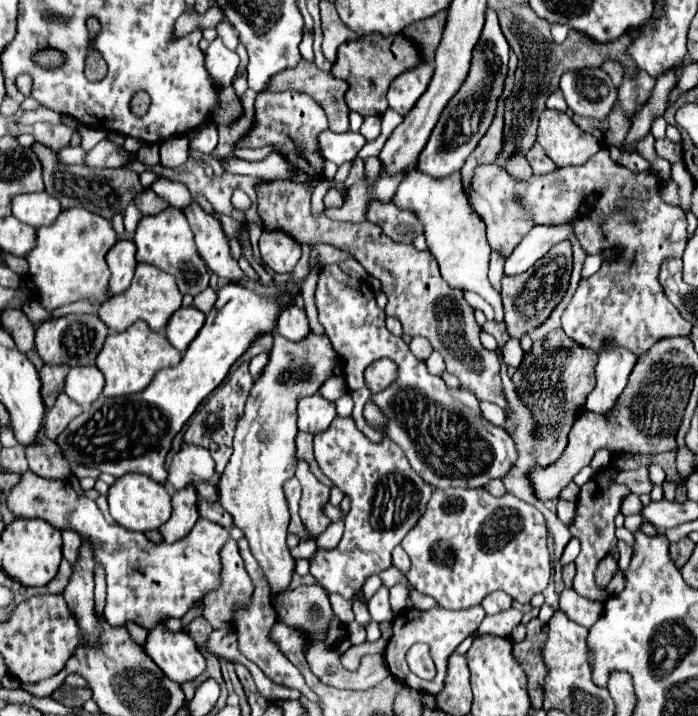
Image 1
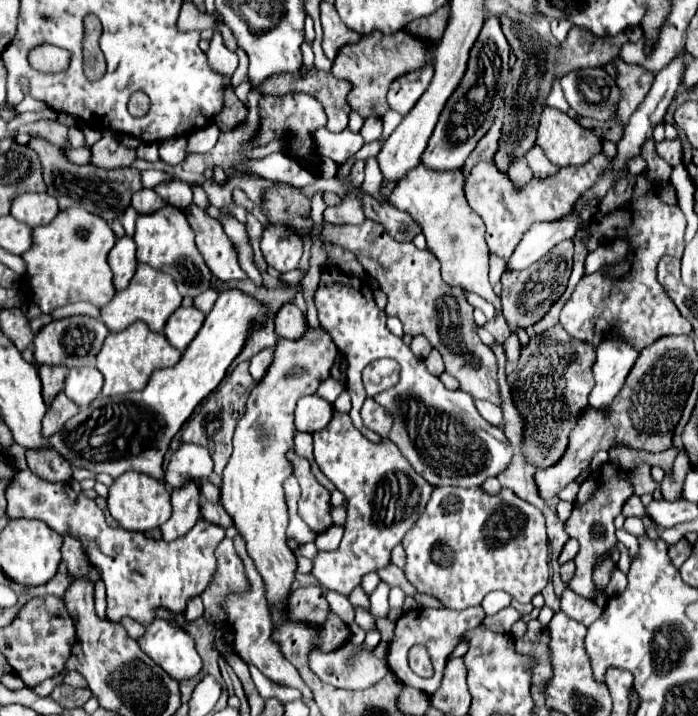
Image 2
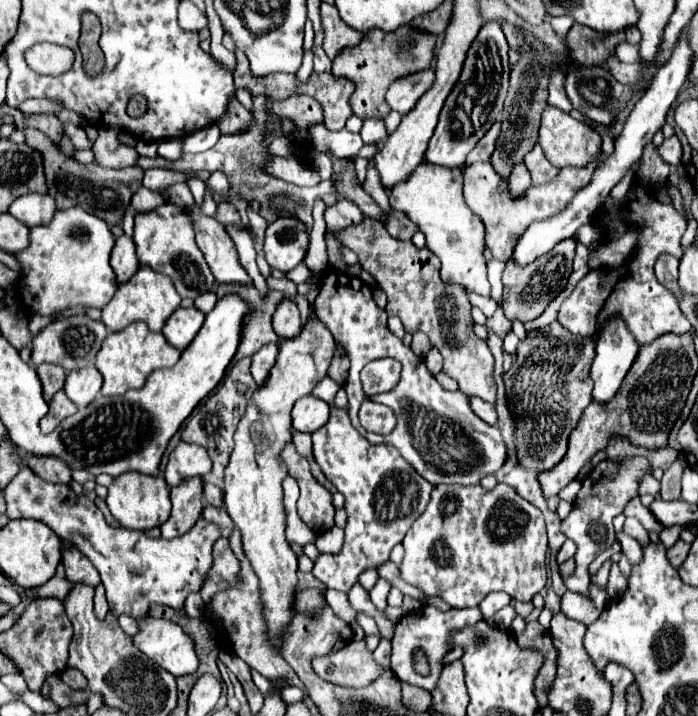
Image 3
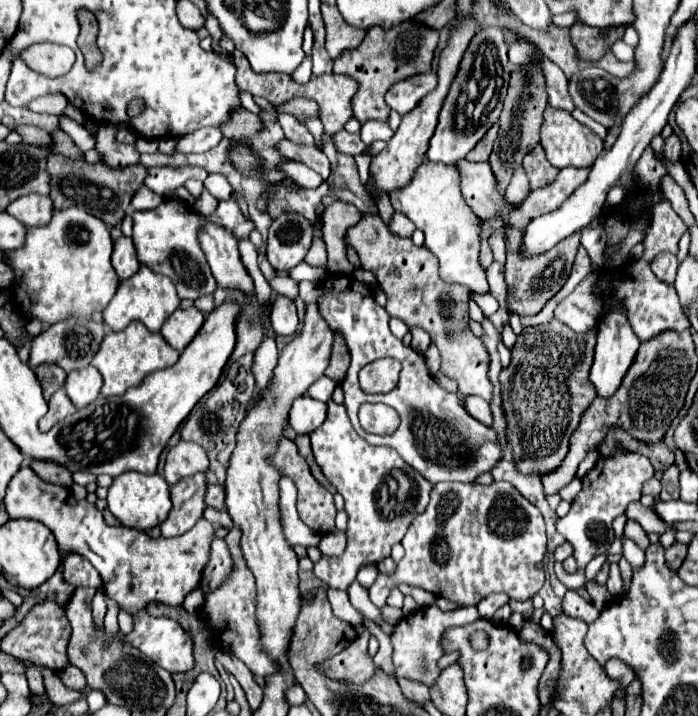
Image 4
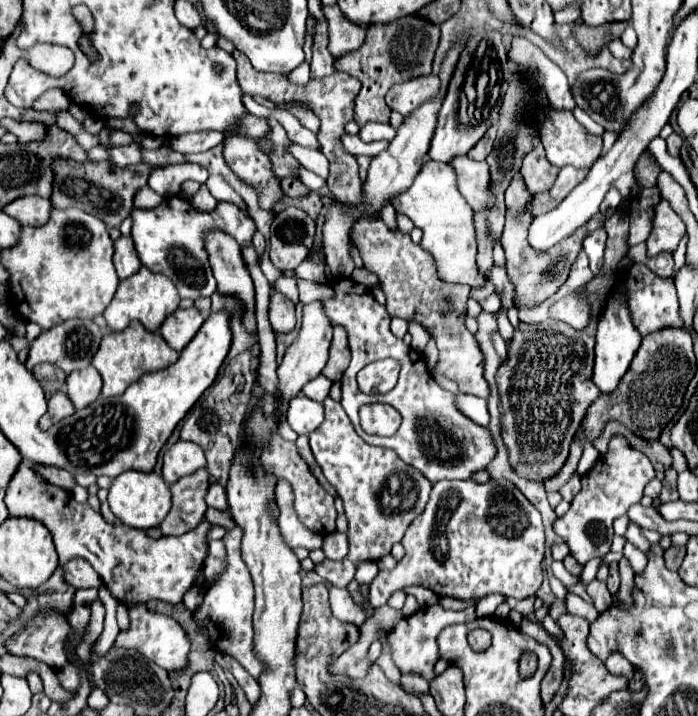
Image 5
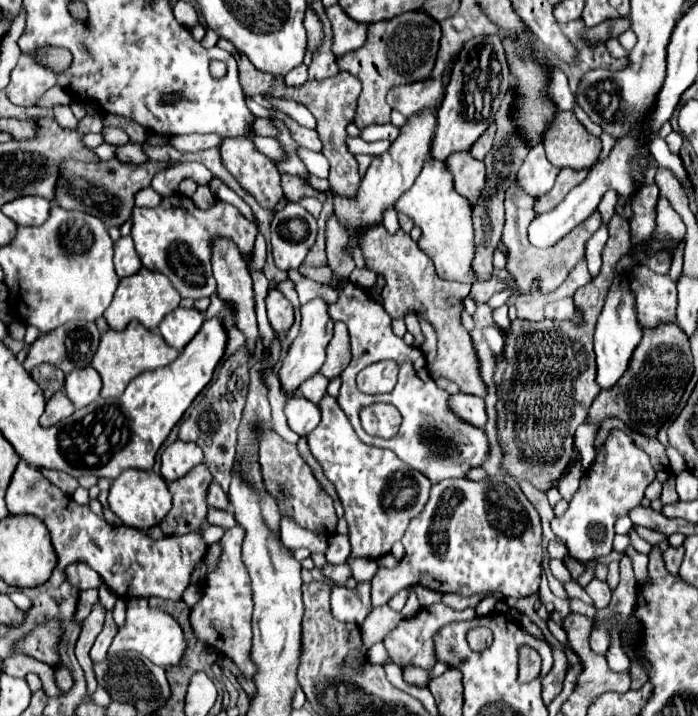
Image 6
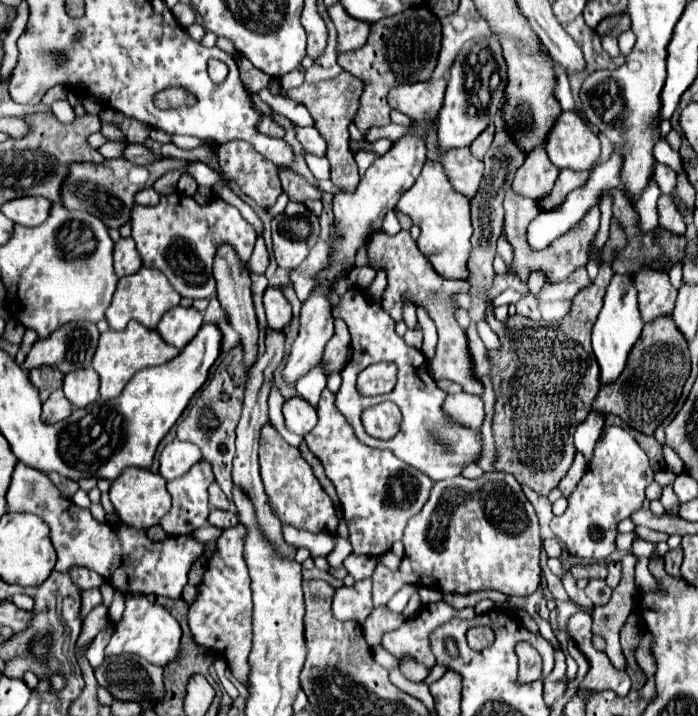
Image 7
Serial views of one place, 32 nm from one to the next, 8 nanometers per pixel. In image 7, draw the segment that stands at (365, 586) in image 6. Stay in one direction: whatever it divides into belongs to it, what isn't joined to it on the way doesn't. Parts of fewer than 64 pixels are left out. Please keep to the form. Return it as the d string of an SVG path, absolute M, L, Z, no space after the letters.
M371 578L358 581L350 588L336 588L332 610L338 620L354 620L362 624L373 609Z

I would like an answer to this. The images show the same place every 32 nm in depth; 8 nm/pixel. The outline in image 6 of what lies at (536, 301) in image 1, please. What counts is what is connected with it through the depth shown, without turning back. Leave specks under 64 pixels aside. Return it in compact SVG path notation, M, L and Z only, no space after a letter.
M516 182L506 190L506 202L504 202L506 204L506 224L504 224L504 232L502 232L502 244L508 250L506 270L518 284L520 294L532 294L532 292L550 294L564 282L570 268L574 268L582 260L586 240L596 232L602 218L600 218L600 212L594 212L584 224L580 224L580 228L574 228L574 232L564 236L564 240L558 240L548 250L538 250L538 248L530 246L527 238L528 226L536 216L534 203L535 199L528 196Z

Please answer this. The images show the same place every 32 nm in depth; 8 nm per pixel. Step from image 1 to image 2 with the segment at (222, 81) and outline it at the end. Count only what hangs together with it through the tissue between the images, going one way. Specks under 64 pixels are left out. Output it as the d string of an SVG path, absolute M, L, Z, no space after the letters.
M214 28L214 38L212 38L212 42L210 42L210 48L208 48L206 56L208 56L210 68L212 68L216 74L224 76L224 78L230 78L230 76L234 74L236 66L238 66L238 56L236 56L236 52L230 52L230 50L222 44L222 36L220 36L220 32L218 32L216 28Z

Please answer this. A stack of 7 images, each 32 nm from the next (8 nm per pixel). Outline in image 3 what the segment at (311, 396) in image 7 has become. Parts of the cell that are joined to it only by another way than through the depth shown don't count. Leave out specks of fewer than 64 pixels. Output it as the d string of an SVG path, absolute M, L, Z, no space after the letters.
M324 378L320 384L316 384L316 388L314 388L314 396L318 396L318 398L322 398L324 402L334 402L334 396L336 396L336 390L340 390L342 386L338 384L338 382L334 382L332 378Z

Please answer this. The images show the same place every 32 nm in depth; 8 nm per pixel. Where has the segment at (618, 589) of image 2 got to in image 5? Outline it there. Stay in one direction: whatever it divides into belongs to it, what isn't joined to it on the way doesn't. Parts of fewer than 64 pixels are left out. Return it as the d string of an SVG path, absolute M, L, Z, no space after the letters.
M612 562L610 564L610 576L608 576L608 590L613 596L617 593L620 586L620 575L618 569L618 562Z

